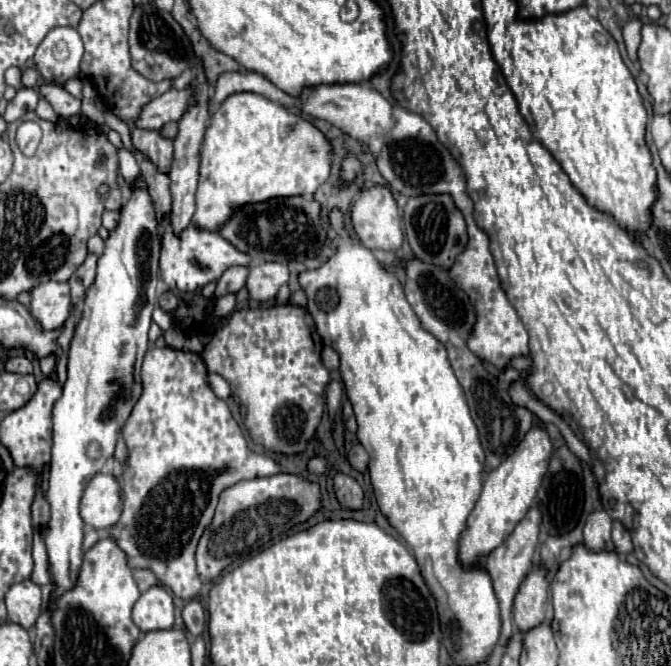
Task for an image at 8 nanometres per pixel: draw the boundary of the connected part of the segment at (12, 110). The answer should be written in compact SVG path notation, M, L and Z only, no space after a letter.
M21 89L21 91L17 91L17 95L9 101L7 111L3 115L5 123L13 123L13 121L21 119L27 111L35 109L37 101L39 101L39 95L37 95L35 89Z

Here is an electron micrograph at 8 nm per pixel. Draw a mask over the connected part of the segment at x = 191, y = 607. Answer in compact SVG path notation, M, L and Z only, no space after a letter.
M197 599L189 601L183 607L183 621L185 621L187 631L193 637L197 637L197 635L203 633L203 629L205 629L205 611L203 611L203 605Z

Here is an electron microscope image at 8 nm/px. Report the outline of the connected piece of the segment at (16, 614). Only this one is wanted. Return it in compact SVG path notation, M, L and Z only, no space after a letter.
M31 579L17 583L7 591L5 605L9 621L29 629L41 615L41 587L35 585Z

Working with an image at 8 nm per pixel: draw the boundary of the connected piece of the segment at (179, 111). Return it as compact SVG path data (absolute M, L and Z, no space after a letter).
M189 87L177 91L169 89L161 97L149 101L143 105L139 117L135 119L135 127L147 129L147 131L157 131L161 125L169 121L179 121L179 117L185 113L185 103L189 99Z

